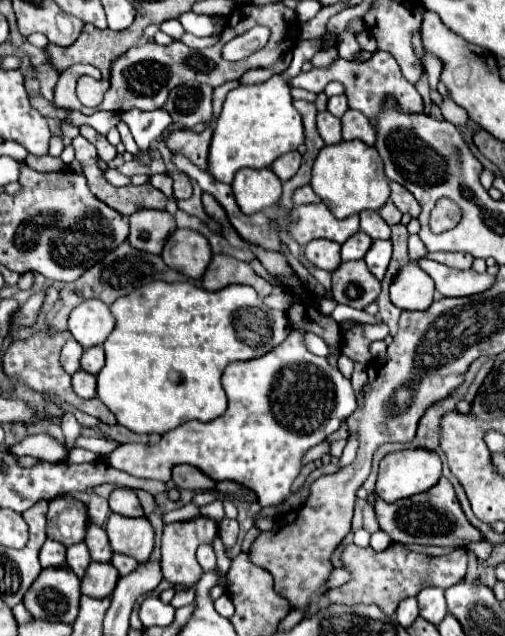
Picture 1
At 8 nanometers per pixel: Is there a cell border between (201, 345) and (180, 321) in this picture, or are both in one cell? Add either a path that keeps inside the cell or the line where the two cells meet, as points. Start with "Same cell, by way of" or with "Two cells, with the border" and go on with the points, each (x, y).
Same cell, by way of (180, 334)

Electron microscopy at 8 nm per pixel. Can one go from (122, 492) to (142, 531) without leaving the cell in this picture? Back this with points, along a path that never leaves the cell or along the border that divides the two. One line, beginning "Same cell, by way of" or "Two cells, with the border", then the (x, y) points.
Two cells, with the border (112, 512), (116, 513), (117, 515), (122, 515), (123, 517), (130, 518), (144, 516)

